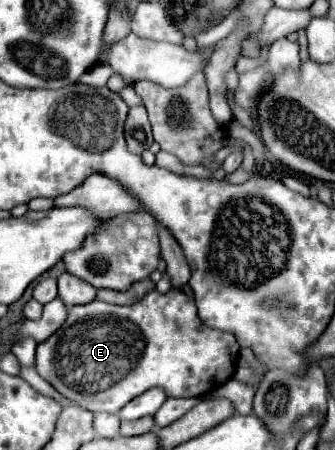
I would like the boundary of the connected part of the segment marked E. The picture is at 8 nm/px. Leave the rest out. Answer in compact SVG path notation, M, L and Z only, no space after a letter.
M171 289L165 295L151 291L131 307L95 299L87 305L69 307L65 323L47 341L37 345L37 373L71 403L91 413L119 413L131 399L151 387L163 387L169 397L201 397L233 377L239 353L239 345L231 333L201 325L193 299L183 291Z

